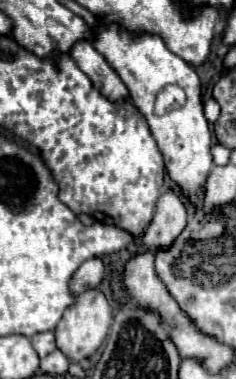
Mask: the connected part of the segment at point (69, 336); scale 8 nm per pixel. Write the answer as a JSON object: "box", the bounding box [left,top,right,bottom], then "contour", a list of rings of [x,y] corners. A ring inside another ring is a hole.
{"box":[54,289,112,363],"contour":[[[90,289],[76,297],[74,305],[64,313],[60,323],[56,325],[56,329],[54,329],[56,347],[74,363],[88,359],[100,349],[100,345],[106,339],[106,333],[110,329],[110,323],[112,323],[112,307],[108,305],[104,293],[98,289]]]}

